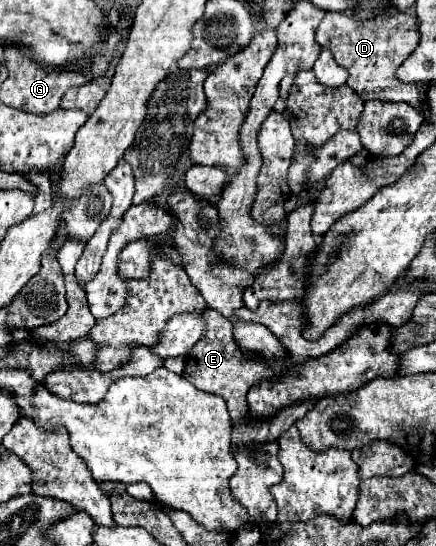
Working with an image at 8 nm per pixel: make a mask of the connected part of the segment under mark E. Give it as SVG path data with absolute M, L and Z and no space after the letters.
M206 309L204 321L208 325L206 333L194 345L194 349L190 349L190 353L186 355L184 377L190 383L194 383L198 389L220 395L226 401L230 417L232 417L232 441L238 441L238 443L266 441L266 439L274 441L282 431L292 427L300 417L304 417L310 409L314 409L314 405L306 405L306 401L302 401L302 405L286 405L286 409L282 409L282 413L278 413L274 421L262 421L258 425L250 425L250 421L246 421L246 393L250 391L250 385L258 385L262 377L270 377L270 369L266 369L266 365L258 361L246 361L246 357L238 351L238 345L234 345L232 325L230 321L226 321L226 317L222 317L222 313L214 309Z

